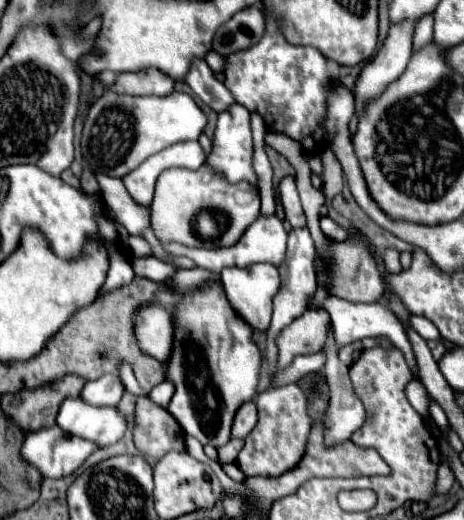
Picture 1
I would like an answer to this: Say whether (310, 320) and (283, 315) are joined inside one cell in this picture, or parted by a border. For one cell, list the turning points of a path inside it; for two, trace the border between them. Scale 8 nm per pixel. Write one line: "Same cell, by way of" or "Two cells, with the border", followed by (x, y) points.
Two cells, with the border (277, 372), (277, 339), (280, 335), (280, 332), (288, 324), (291, 324), (298, 316), (301, 316), (307, 309), (309, 309)

